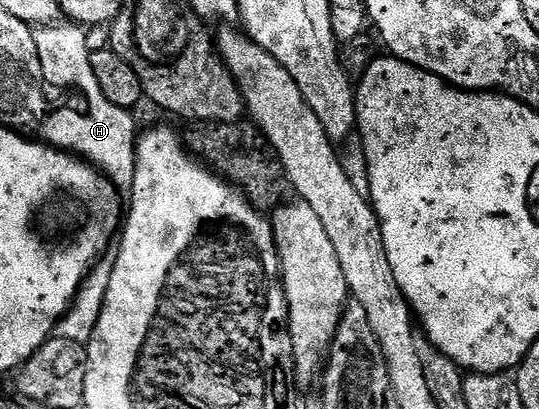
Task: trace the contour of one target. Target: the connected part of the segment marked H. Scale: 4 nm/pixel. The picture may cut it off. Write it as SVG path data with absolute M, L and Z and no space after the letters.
M61 21L56 25L41 25L33 32L39 59L43 65L46 84L57 87L78 87L85 94L81 111L65 107L45 116L39 128L40 138L48 146L70 152L84 162L93 164L118 192L132 192L133 178L137 168L137 140L139 130L130 112L119 105L111 105L95 81L95 69L91 69L91 52L103 51L109 47L109 27L86 28Z

